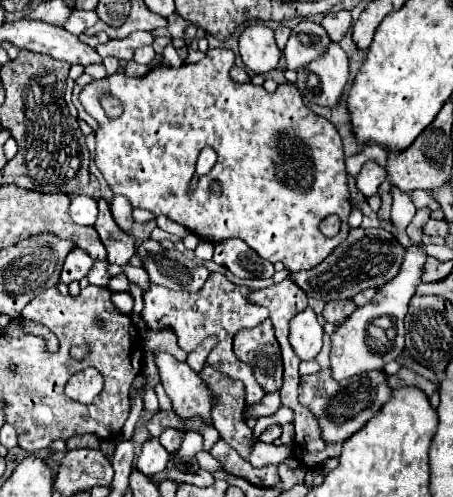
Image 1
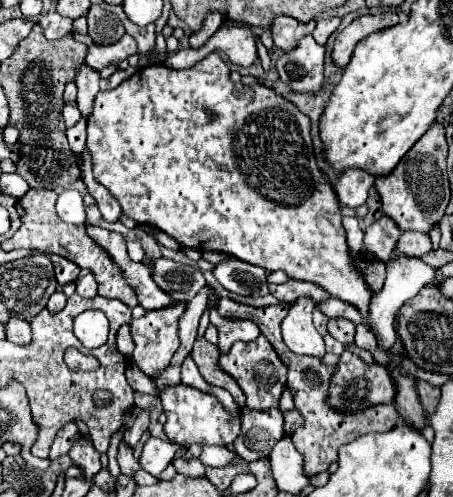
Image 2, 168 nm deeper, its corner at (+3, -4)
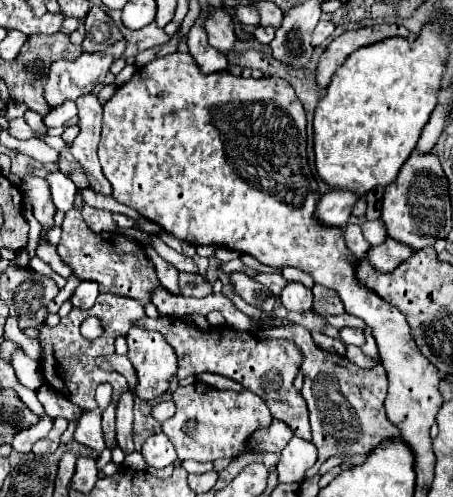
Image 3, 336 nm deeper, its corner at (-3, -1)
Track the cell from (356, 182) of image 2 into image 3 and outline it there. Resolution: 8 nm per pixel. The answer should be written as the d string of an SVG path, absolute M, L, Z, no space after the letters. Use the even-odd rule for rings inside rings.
M327 191L315 207L315 221L327 227L345 227L351 215L351 209L359 197L345 191Z

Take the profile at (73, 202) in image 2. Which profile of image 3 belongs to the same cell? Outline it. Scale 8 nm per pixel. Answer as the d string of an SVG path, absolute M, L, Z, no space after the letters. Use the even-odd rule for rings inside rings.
M53 171L53 173L47 173L45 177L47 185L49 185L49 191L51 191L51 197L53 197L53 203L59 211L69 211L73 209L73 201L77 197L77 187L75 183L63 175L61 171Z

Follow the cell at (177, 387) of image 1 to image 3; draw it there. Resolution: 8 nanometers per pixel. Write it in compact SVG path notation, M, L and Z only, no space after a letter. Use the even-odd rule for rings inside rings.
M193 383L189 387L177 387L173 391L173 401L177 405L177 413L161 423L163 433L171 439L177 449L177 457L181 461L217 461L217 459L233 459L245 451L249 451L249 441L253 433L273 421L265 401L261 401L251 391L219 391L207 387L205 383Z

